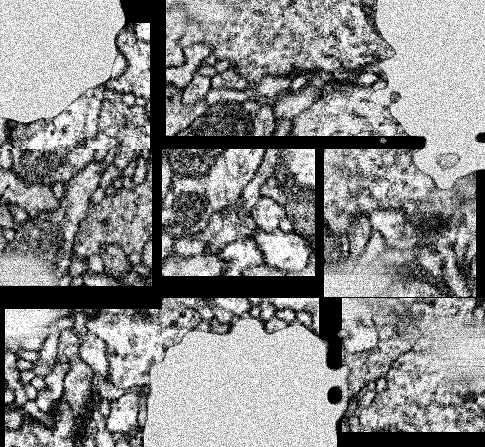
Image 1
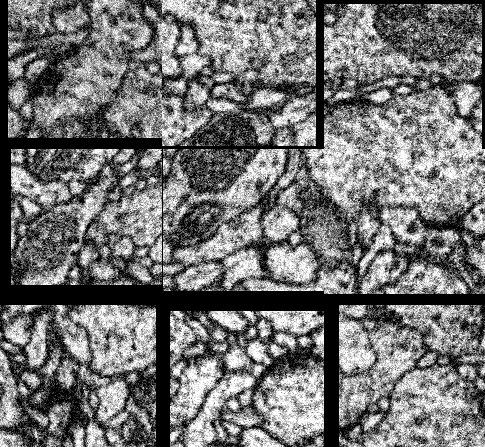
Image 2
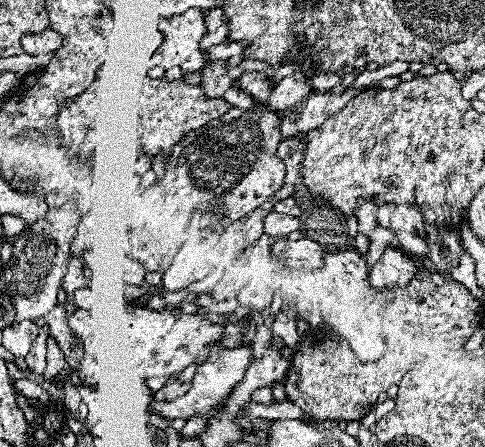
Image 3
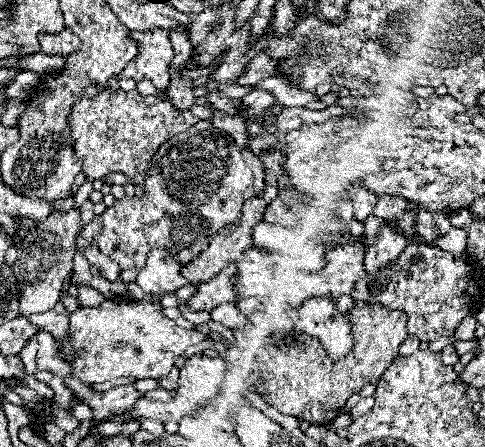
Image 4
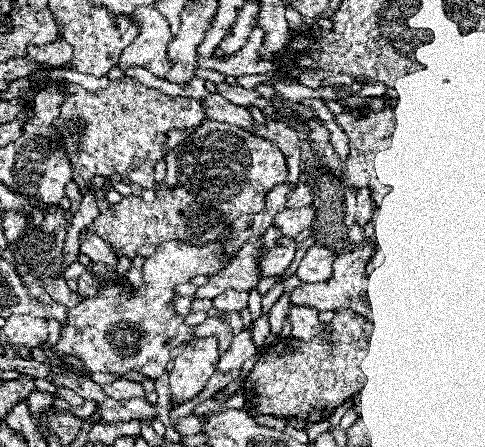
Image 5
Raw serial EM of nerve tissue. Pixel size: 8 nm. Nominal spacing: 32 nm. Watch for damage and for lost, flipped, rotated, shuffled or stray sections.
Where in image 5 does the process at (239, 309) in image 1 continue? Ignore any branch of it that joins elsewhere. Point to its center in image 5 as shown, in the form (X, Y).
(234, 302)

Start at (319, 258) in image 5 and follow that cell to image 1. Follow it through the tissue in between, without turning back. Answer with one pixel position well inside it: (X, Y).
(283, 251)

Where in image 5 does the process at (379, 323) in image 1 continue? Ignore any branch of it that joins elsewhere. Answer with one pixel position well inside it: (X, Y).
(305, 379)

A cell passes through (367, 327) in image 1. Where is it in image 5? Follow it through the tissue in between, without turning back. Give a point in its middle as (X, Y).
(305, 327)

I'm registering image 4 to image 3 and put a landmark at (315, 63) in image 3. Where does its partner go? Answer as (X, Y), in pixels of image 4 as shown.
(281, 82)

